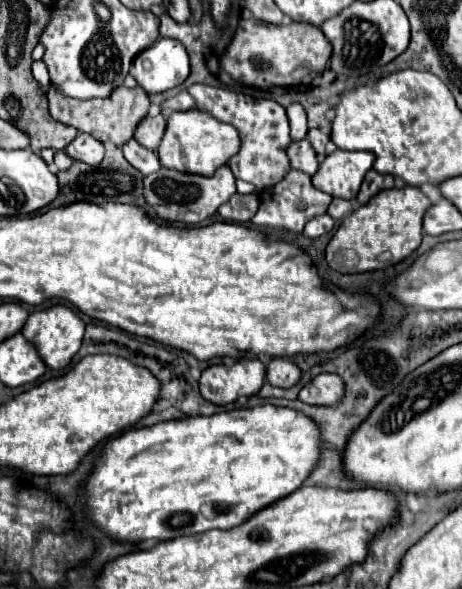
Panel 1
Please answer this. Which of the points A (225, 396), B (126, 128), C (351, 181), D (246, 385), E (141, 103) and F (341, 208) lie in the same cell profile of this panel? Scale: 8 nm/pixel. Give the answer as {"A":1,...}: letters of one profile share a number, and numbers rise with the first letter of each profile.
{"A":1,"B":2,"C":3,"D":1,"E":2,"F":4}

